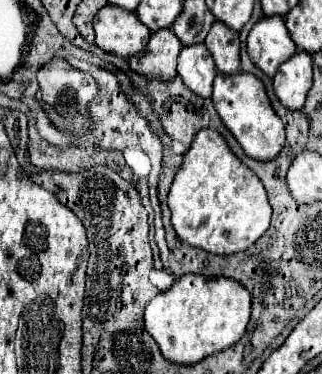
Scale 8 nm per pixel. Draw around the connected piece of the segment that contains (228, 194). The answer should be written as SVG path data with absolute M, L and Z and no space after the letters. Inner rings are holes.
M201 129L195 135L189 151L183 155L183 165L173 179L167 203L179 239L215 255L231 255L249 249L269 229L271 221L271 205L259 177L231 153L227 141L215 129Z

